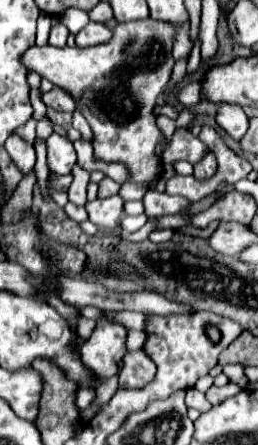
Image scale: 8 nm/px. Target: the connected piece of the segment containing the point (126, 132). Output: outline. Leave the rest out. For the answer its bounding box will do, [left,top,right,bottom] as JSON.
[23,17,175,183]

